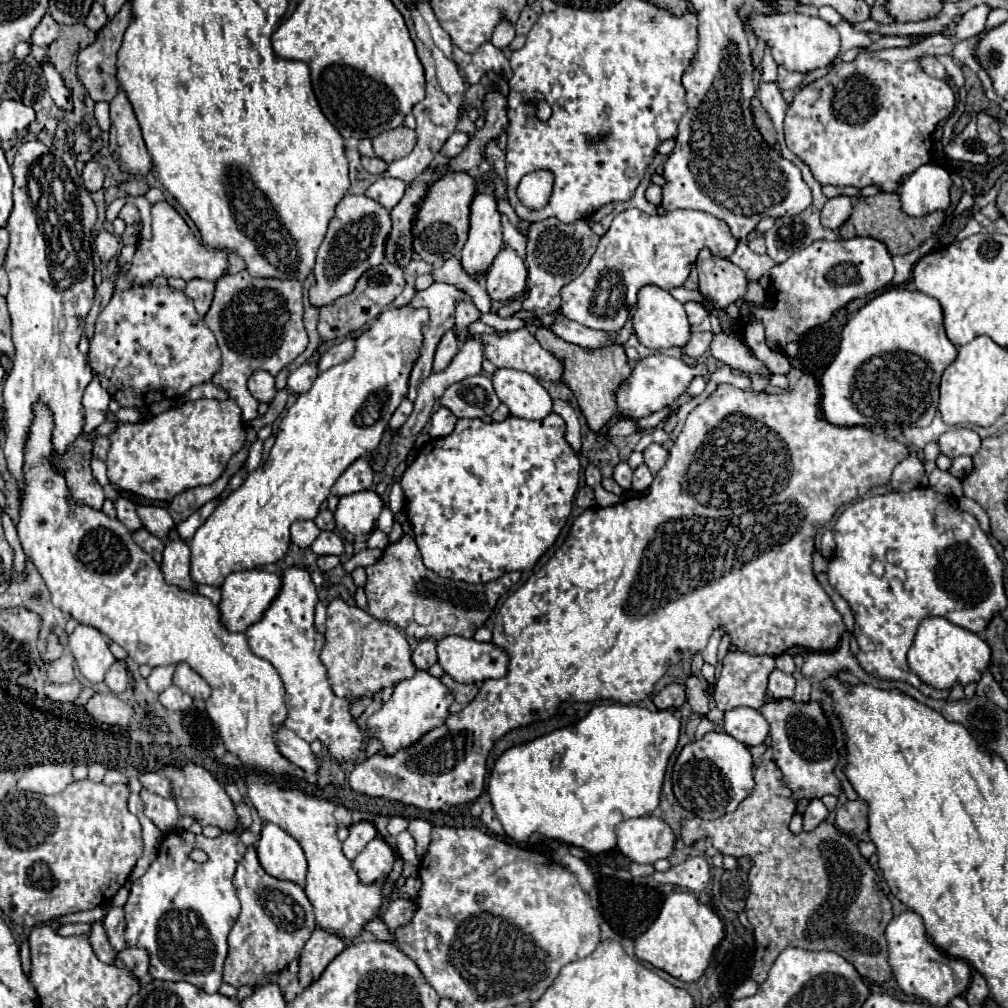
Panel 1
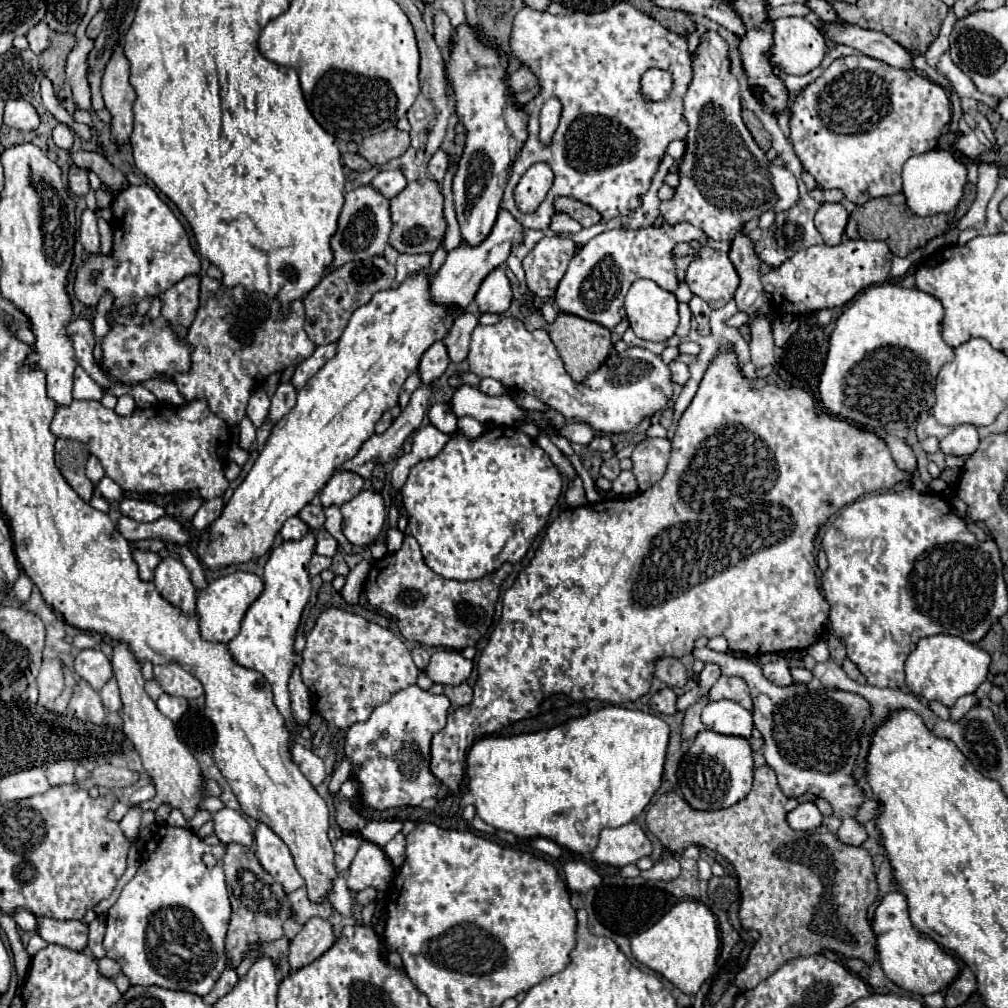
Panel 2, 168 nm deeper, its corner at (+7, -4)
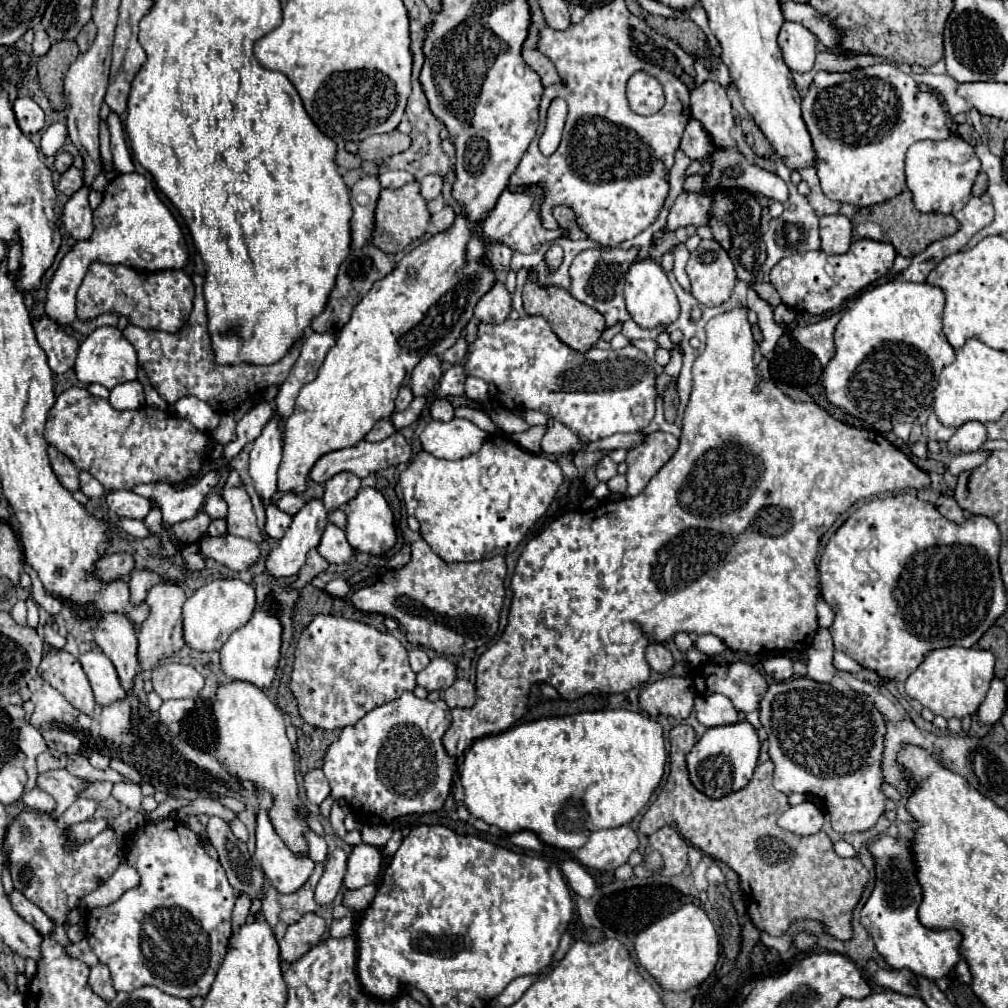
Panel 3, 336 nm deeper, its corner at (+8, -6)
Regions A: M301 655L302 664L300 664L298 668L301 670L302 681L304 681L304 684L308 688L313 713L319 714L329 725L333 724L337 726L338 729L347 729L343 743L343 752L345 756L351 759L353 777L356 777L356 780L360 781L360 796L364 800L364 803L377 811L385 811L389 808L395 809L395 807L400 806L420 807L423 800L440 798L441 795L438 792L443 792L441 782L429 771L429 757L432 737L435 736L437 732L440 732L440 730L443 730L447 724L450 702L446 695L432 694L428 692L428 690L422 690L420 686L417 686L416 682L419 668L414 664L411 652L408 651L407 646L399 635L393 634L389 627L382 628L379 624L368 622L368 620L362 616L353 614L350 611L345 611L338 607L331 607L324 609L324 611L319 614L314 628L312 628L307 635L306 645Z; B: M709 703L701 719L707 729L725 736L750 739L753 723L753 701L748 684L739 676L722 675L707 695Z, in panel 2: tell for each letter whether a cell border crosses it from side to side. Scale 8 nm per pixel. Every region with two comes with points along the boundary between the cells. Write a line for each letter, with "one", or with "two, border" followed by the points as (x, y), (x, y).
A: two, border (415, 684), (412, 683), (396, 691), (364, 720), (354, 722), (347, 729)
B: two, border (709, 702), (718, 699), (731, 699), (750, 710)

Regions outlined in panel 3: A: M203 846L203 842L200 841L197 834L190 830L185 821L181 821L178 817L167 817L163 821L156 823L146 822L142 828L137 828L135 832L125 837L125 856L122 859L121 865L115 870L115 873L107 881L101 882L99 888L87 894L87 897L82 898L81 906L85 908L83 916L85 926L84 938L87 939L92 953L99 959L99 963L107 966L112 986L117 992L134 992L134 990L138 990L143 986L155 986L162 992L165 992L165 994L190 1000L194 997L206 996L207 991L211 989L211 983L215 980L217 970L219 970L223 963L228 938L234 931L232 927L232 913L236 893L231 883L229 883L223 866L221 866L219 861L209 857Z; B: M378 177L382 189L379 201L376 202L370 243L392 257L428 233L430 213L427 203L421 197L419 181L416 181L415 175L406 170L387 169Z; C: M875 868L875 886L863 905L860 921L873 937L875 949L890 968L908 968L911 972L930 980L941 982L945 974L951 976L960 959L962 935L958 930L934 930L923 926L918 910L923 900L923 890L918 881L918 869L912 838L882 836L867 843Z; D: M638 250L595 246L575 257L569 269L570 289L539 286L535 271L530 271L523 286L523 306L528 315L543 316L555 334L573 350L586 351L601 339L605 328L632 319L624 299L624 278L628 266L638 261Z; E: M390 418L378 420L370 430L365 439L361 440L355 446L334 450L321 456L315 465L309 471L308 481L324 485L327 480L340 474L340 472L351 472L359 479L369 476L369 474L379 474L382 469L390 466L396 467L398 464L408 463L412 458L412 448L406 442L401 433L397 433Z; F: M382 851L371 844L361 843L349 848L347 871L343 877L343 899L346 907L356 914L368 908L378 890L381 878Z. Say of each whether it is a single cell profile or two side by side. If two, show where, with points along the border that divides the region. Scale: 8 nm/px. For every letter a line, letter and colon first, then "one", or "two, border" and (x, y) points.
A: two, border (121, 864), (129, 864), (136, 871), (138, 885), (127, 889), (115, 901), (85, 910)
B: two, border (415, 181), (398, 187), (382, 188)
C: one
D: two, border (569, 289), (575, 297), (594, 307), (602, 315), (606, 327)
E: two, border (396, 432), (393, 432), (381, 441), (367, 441), (364, 439)
F: two, border (377, 882), (366, 883), (354, 889), (343, 888)

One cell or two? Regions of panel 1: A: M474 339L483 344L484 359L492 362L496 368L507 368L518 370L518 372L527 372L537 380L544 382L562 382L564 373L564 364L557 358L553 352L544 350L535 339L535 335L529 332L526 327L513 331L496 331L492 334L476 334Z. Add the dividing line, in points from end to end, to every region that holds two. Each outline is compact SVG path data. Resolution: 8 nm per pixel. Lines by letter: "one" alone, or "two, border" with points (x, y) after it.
A: one

